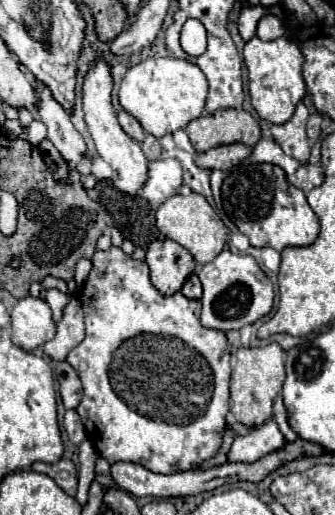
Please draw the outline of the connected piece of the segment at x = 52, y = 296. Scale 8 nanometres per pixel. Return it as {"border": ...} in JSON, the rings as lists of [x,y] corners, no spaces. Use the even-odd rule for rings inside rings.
{"border":[[[49,289],[49,291],[47,291],[45,301],[49,303],[49,307],[51,307],[51,311],[53,311],[53,319],[55,319],[55,321],[59,321],[59,319],[61,319],[61,315],[63,315],[65,305],[67,305],[67,301],[69,301],[69,297],[67,297],[65,293],[57,291],[57,289]]]}

